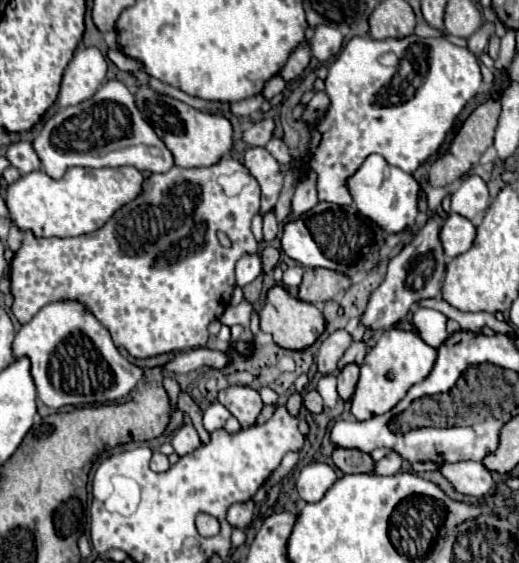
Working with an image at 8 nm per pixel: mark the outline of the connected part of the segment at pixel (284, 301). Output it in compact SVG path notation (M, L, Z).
M274 287L268 291L266 305L260 311L260 327L264 333L270 333L280 347L290 351L302 351L312 347L326 331L326 319L316 305L298 301L296 297L290 297L282 287Z

